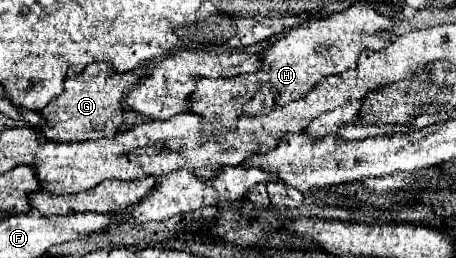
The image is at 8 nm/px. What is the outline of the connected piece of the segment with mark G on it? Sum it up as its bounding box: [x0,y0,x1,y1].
[40,63,148,142]

